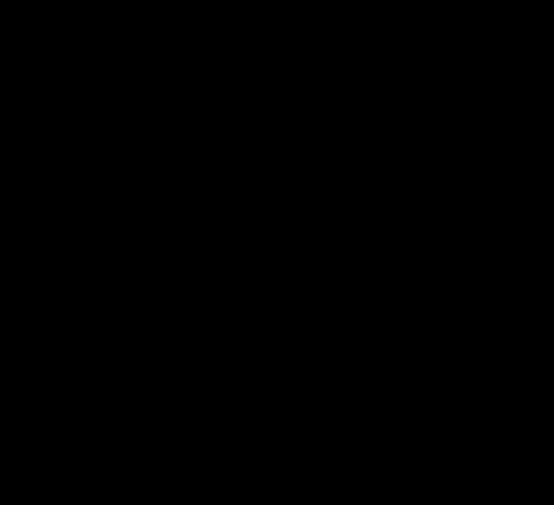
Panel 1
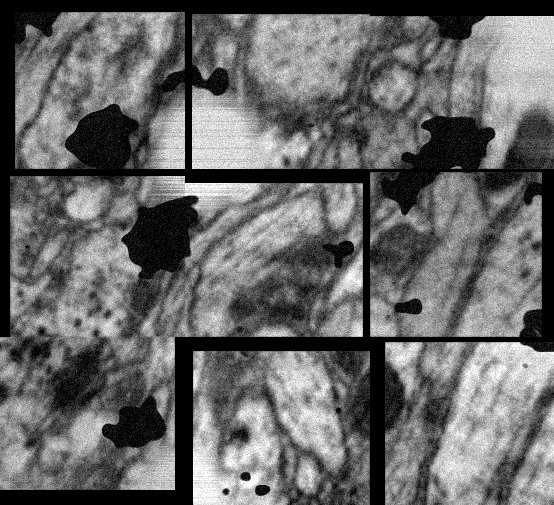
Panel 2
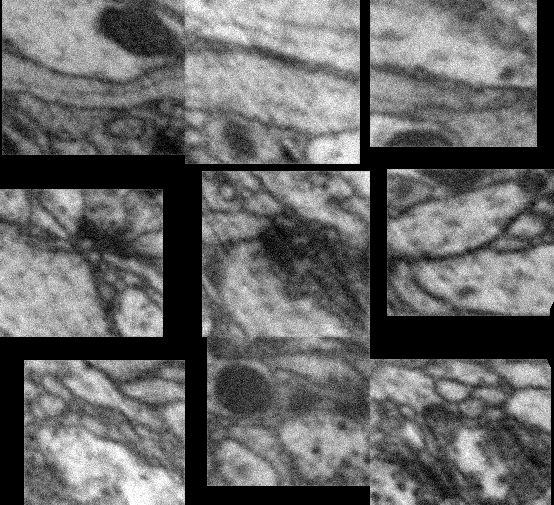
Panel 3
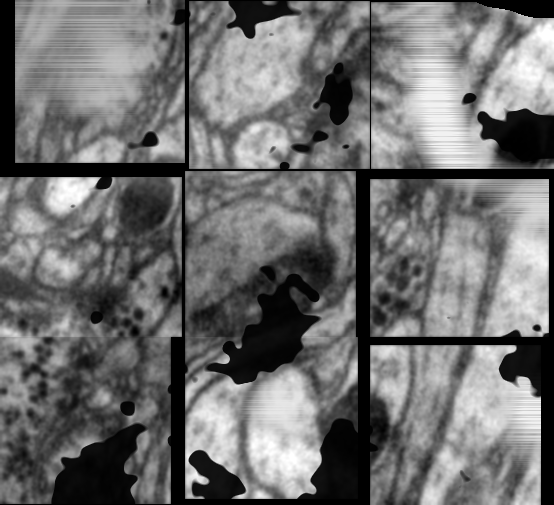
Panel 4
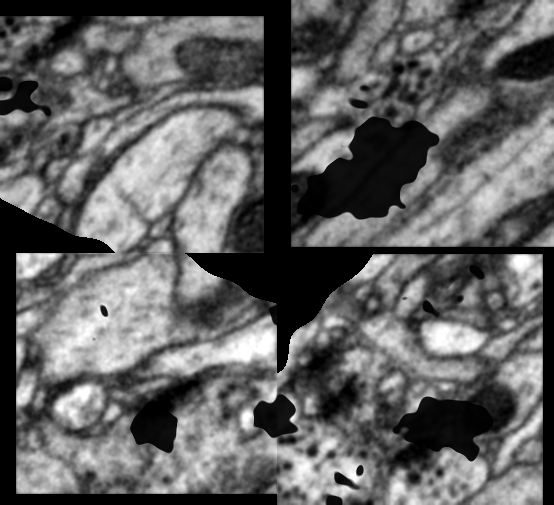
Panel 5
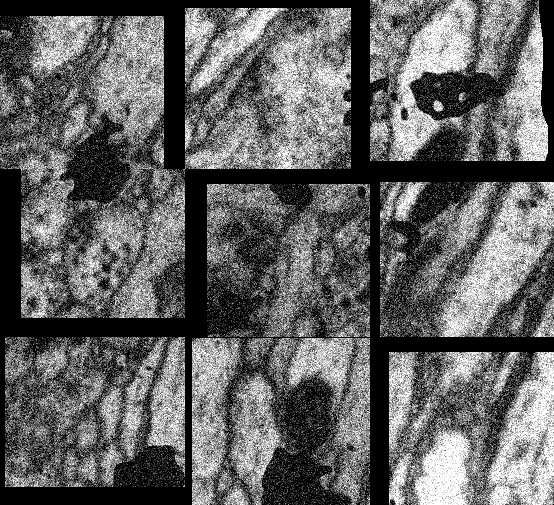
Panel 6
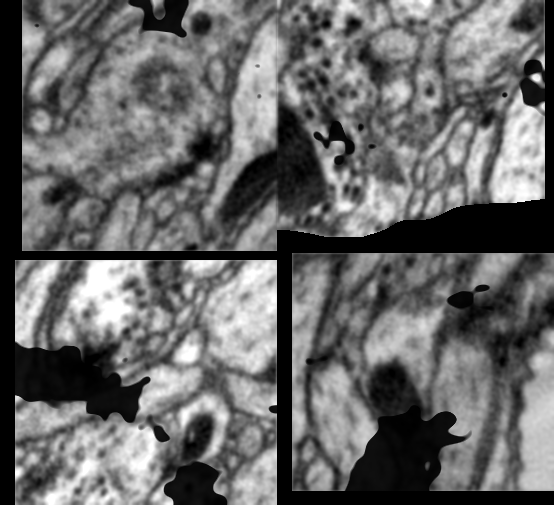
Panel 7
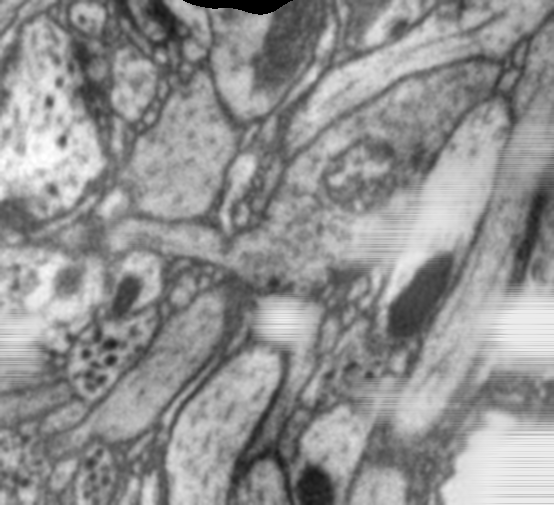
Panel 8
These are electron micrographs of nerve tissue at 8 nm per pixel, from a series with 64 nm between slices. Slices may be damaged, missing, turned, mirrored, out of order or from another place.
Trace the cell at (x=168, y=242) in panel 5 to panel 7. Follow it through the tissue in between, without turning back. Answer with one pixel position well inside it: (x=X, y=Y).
(x=320, y=479)

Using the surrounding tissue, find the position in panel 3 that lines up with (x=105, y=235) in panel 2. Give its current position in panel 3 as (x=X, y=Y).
(x=294, y=454)

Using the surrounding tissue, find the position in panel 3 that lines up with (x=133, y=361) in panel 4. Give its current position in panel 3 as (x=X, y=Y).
(x=380, y=404)

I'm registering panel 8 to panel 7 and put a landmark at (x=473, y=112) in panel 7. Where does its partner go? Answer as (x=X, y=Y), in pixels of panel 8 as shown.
(x=136, y=464)

